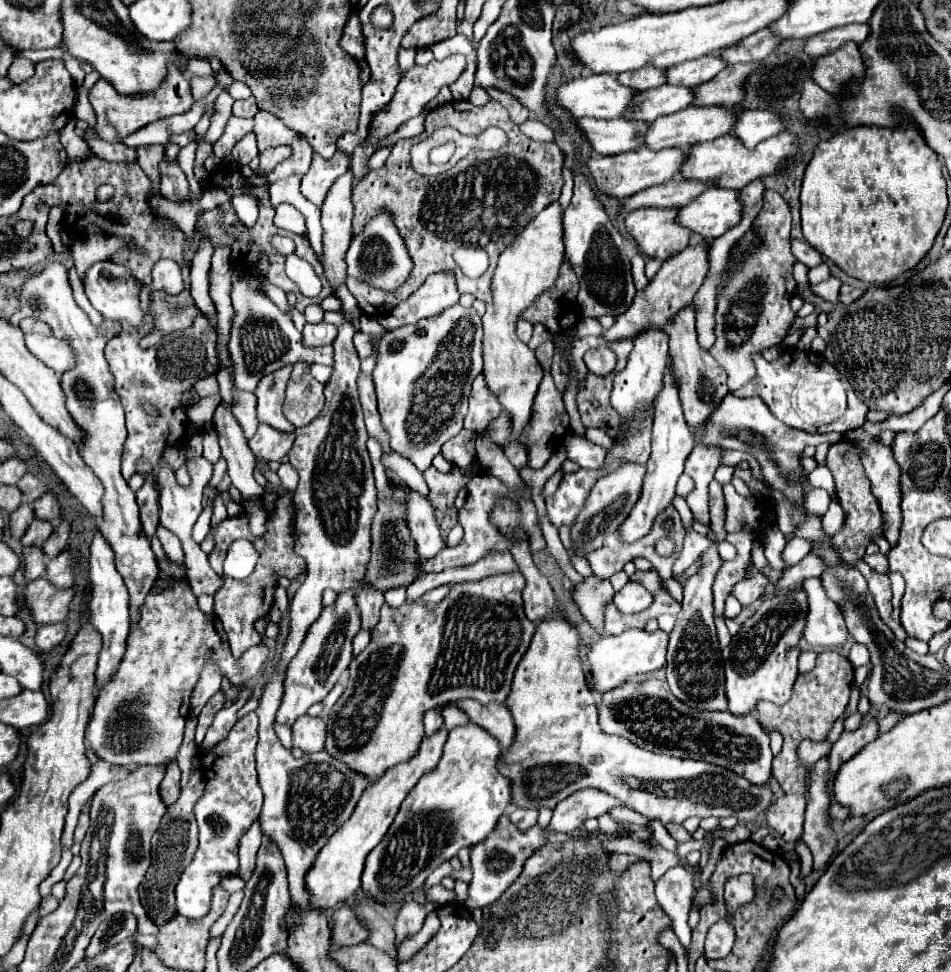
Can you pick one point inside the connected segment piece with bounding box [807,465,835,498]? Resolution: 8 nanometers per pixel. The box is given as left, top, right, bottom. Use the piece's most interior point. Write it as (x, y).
(821, 477)

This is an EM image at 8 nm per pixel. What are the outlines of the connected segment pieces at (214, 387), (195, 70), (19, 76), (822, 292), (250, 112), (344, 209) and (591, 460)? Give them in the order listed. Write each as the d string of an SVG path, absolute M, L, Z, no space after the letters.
M216 375L212 377L204 377L198 381L198 385L194 385L194 389L200 393L200 397L210 397L210 395L218 395L218 381Z
M192 57L190 63L188 63L188 69L192 75L212 75L212 67L210 67L210 61L208 59L198 59L198 57Z
M16 57L8 69L8 75L10 79L14 79L14 83L22 83L26 81L28 77L34 75L34 63L30 59L24 59L24 57Z
M830 277L828 281L820 283L820 285L814 285L812 291L816 295L820 295L824 301L830 301L830 303L836 303L838 301L838 289L840 289L840 281L836 277Z
M250 97L250 101L234 103L234 115L238 115L238 117L254 117L256 113L258 113L258 103L254 97Z
M346 171L342 177L338 177L334 181L334 185L330 187L326 201L322 205L322 267L324 267L324 277L328 279L330 287L332 287L332 295L336 295L336 289L346 283L346 249L350 245L352 239L352 219L354 219L354 203L352 203L352 187L354 187L354 175L350 171Z
M568 433L564 439L568 459L576 461L584 469L602 469L606 465L606 449L600 445L594 445L586 437L578 437L574 433Z

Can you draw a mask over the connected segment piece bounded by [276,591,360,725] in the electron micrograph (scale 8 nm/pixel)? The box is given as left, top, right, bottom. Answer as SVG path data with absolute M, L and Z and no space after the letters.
M340 591L334 605L322 609L322 615L312 623L298 655L290 661L284 681L284 699L276 713L276 721L284 725L294 725L310 705L322 701L348 669L352 661L352 639L360 631L360 615L356 611L356 593Z

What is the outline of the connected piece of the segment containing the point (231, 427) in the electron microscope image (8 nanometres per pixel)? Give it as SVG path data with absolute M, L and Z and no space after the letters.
M224 403L218 405L212 423L214 423L218 439L220 439L222 455L228 461L228 475L232 479L232 485L240 491L244 501L262 499L264 487L260 487L252 477L252 471L256 467L254 453L250 451L250 447L242 435L242 429L238 427L230 409Z

